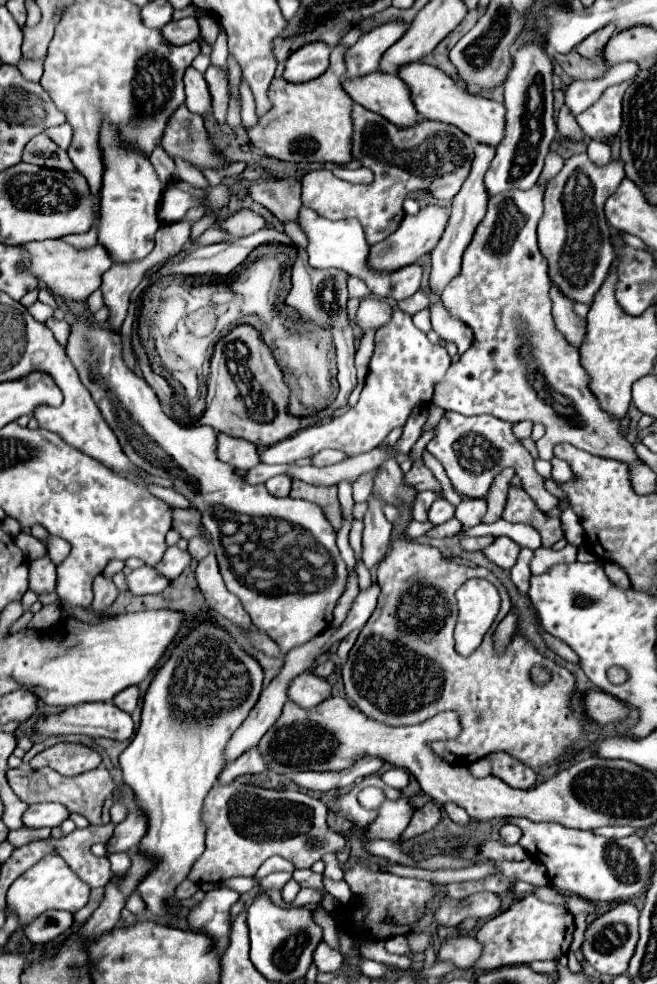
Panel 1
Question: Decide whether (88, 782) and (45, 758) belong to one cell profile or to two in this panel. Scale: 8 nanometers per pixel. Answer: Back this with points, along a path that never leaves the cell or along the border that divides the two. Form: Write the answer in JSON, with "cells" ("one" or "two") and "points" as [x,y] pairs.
{"cells":"two","points":[[42,769],[48,767],[64,776],[77,776],[82,775],[84,772],[95,770],[101,764]]}

